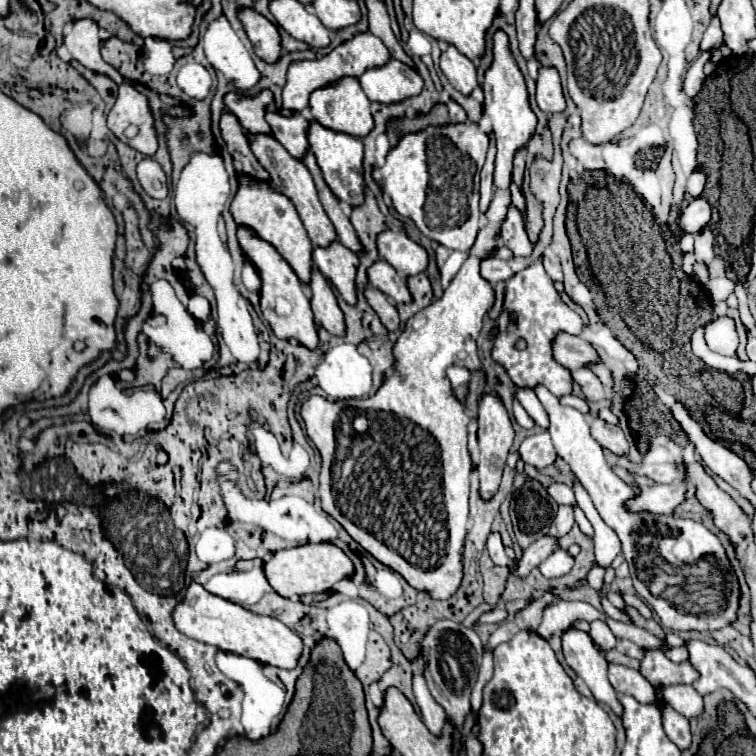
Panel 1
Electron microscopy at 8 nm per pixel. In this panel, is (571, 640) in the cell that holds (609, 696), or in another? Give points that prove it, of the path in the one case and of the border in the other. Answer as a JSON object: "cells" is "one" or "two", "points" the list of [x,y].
{"cells":"one","points":[[594,665]]}

